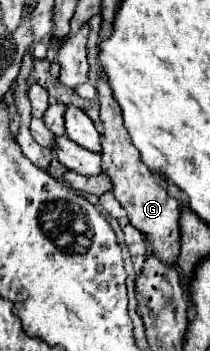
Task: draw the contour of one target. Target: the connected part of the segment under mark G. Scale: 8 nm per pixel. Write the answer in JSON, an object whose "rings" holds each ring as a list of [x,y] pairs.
{"rings":[[[99,71],[99,81],[97,81],[97,95],[99,95],[99,117],[103,121],[103,161],[101,167],[105,173],[109,173],[113,181],[113,195],[117,201],[123,205],[123,209],[129,215],[129,221],[133,227],[141,229],[145,233],[151,249],[149,255],[161,257],[165,263],[173,265],[177,261],[179,253],[179,213],[181,205],[175,197],[167,193],[167,181],[161,175],[155,175],[143,161],[137,151],[137,147],[131,143],[131,137],[127,129],[123,127],[123,117],[121,117],[121,107],[113,97],[111,85],[105,77],[103,71]]]}

